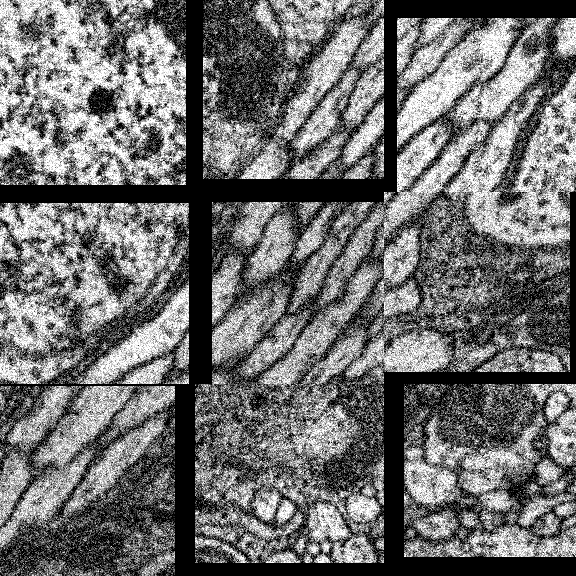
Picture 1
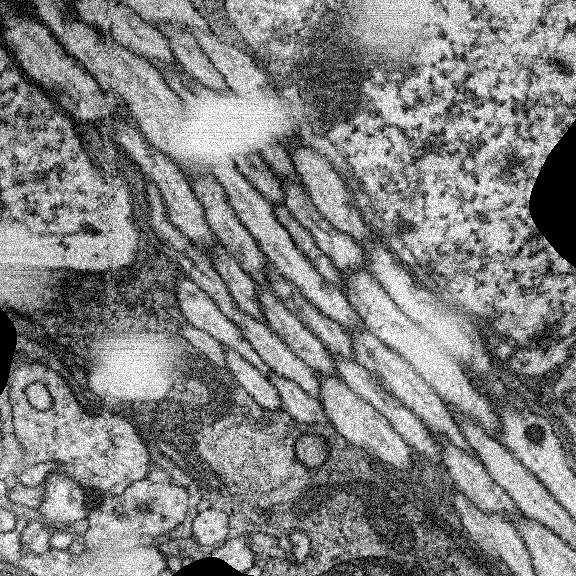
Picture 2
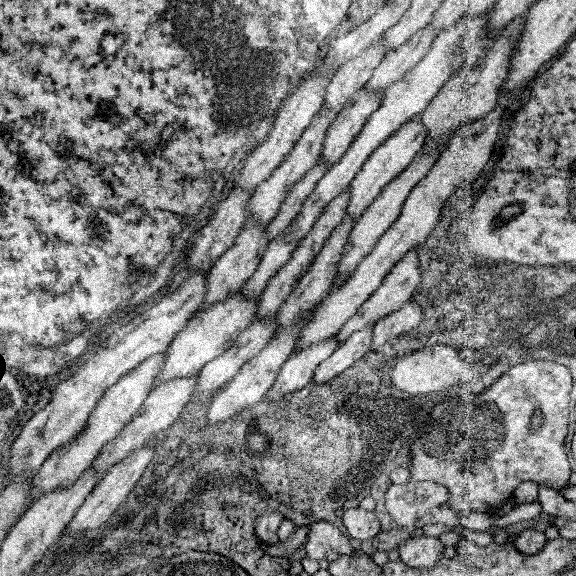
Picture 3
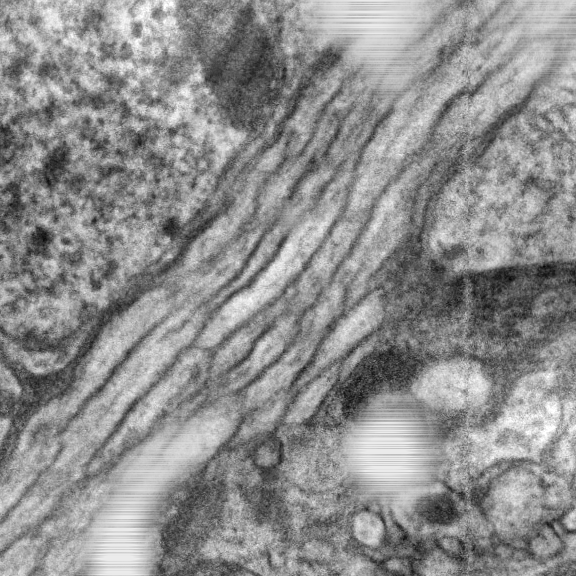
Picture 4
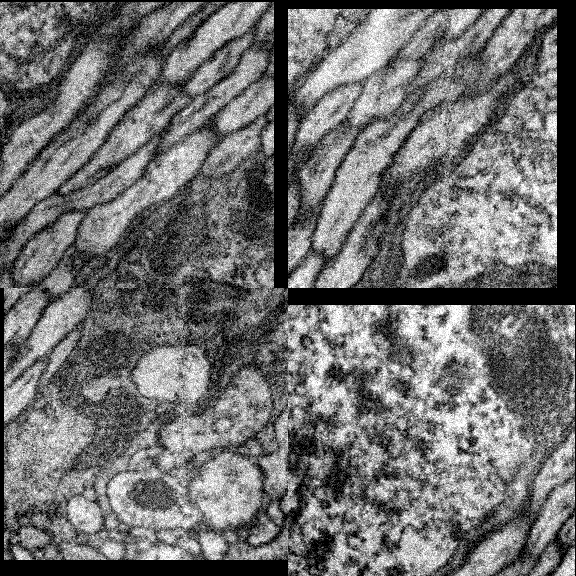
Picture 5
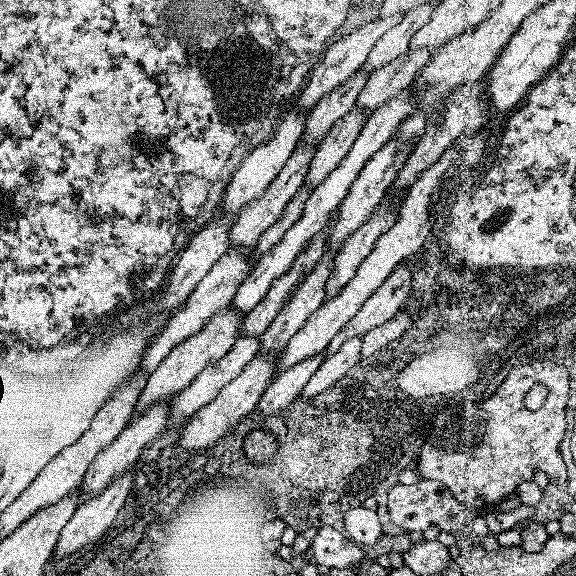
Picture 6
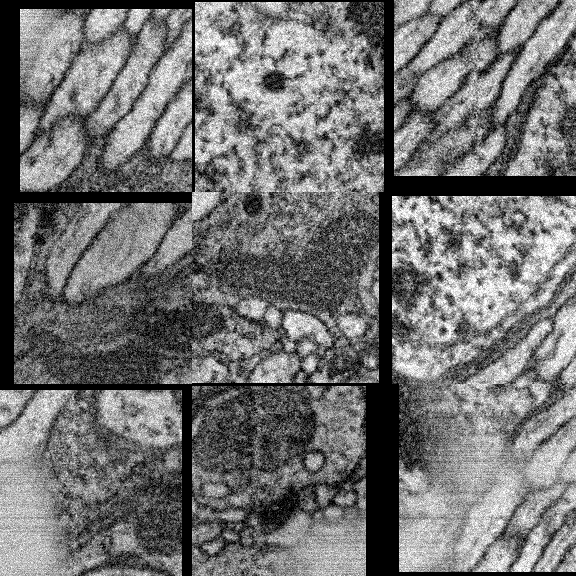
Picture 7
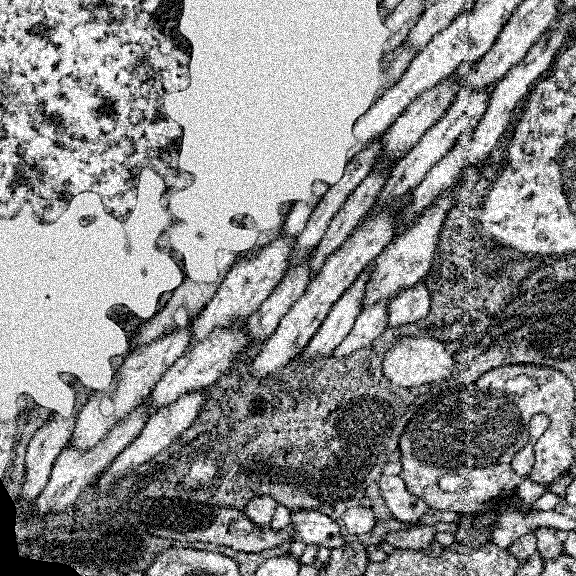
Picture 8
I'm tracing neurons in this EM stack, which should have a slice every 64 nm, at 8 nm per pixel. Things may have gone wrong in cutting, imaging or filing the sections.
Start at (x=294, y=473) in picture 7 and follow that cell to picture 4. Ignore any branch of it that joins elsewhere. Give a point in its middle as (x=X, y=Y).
(x=524, y=431)

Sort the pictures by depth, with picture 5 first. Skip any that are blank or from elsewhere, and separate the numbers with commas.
5, 4, 2, 6, 3, 1, 8, 7

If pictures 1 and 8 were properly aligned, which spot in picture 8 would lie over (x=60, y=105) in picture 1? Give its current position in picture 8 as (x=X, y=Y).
(x=66, y=113)

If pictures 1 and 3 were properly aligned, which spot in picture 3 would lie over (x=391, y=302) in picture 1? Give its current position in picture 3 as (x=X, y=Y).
(x=398, y=315)

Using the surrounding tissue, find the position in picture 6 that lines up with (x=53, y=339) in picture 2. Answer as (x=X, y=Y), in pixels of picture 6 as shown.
(x=522, y=339)

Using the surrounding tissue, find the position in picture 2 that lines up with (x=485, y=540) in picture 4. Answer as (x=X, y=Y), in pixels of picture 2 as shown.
(x=90, y=540)

